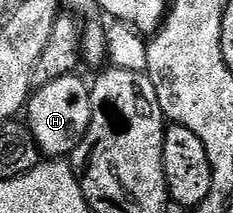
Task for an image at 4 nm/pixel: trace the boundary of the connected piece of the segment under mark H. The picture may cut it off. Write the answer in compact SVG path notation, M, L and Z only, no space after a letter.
M76 74L59 76L56 80L48 80L42 86L36 87L30 94L30 99L25 107L26 127L35 140L35 145L39 147L40 153L47 158L63 158L67 151L79 140L79 135L85 133L91 126L91 93L88 85L83 84L83 80Z

